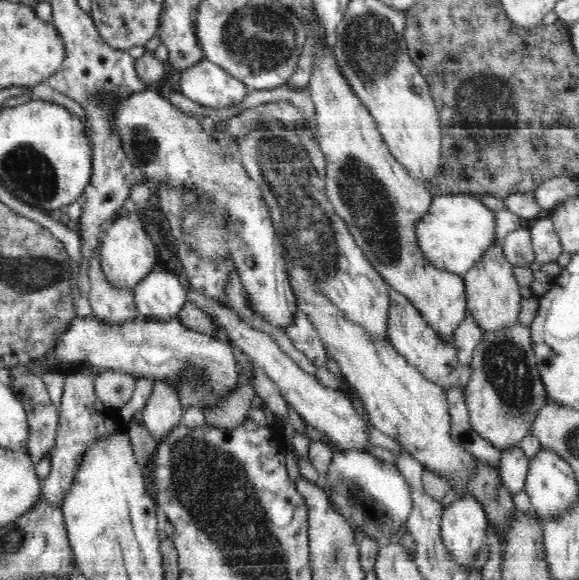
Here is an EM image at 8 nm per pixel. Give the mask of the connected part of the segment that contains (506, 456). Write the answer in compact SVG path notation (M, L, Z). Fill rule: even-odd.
M520 447L501 453L498 471L503 486L509 492L515 493L524 490L529 461L530 459Z

